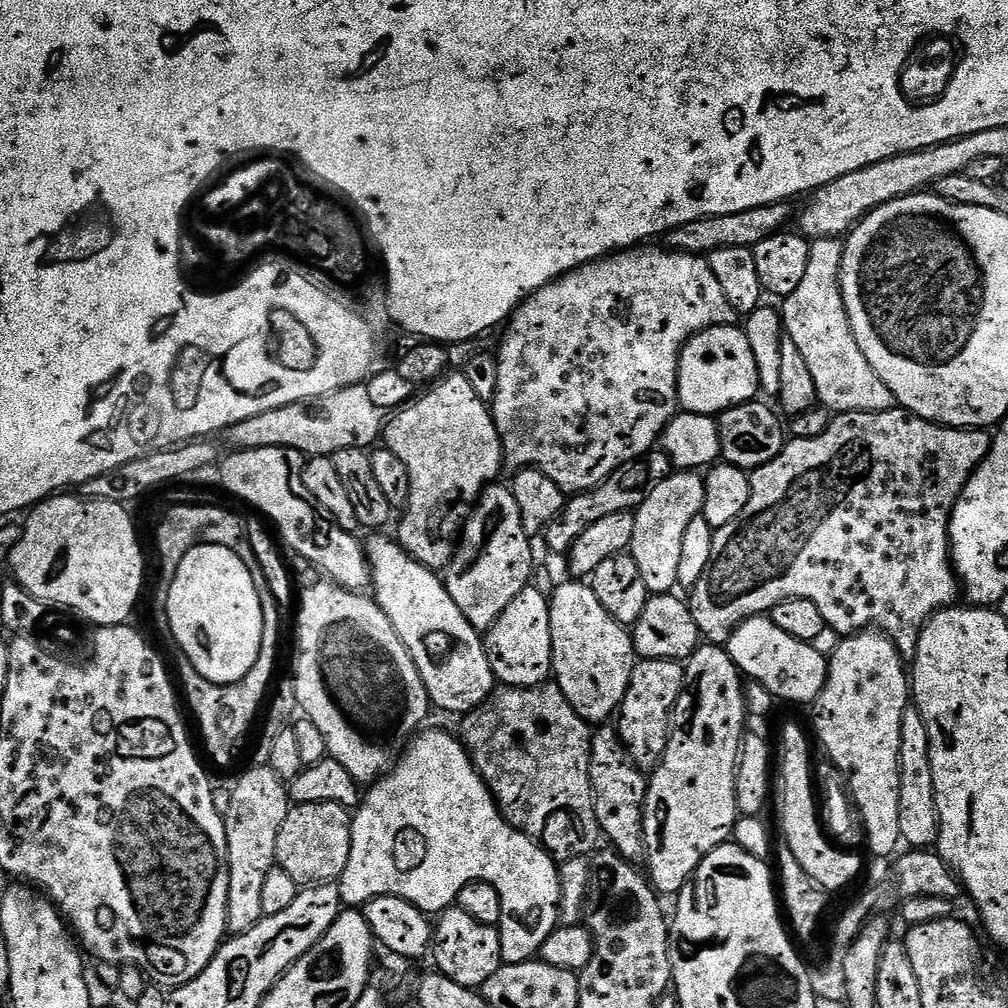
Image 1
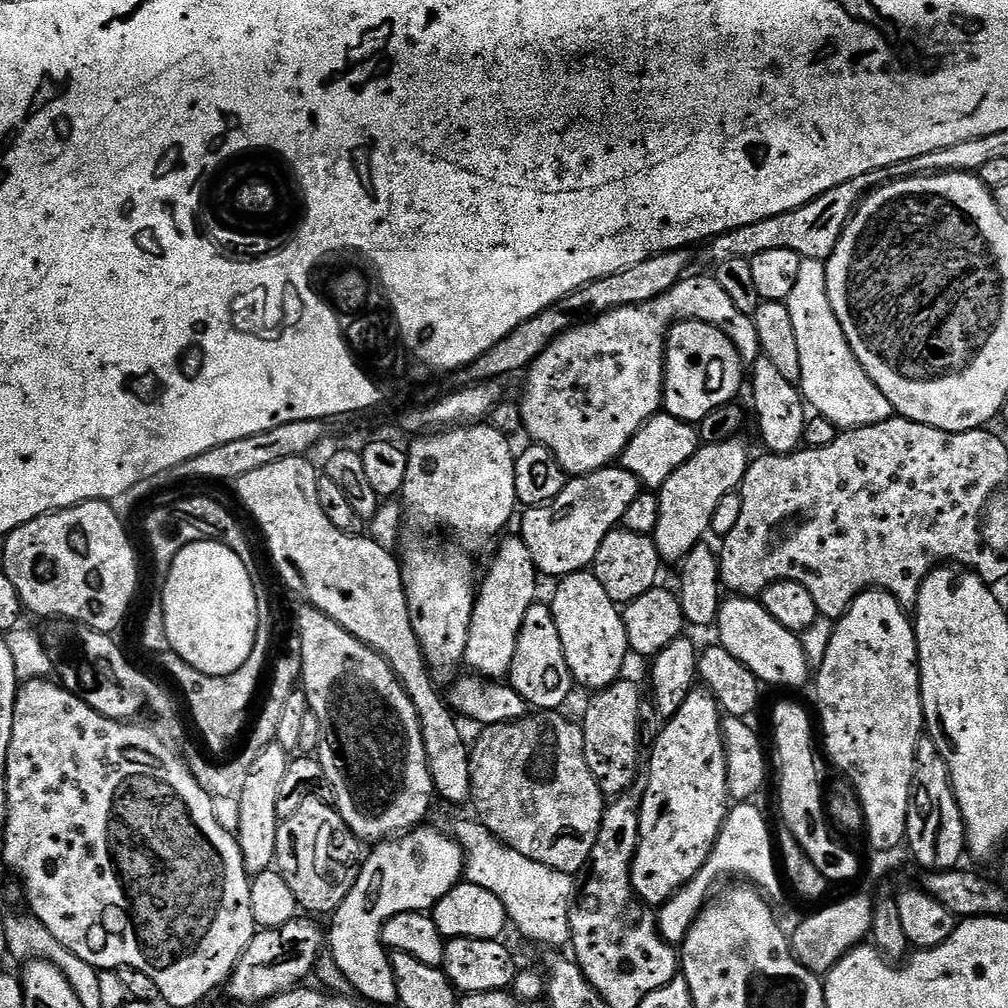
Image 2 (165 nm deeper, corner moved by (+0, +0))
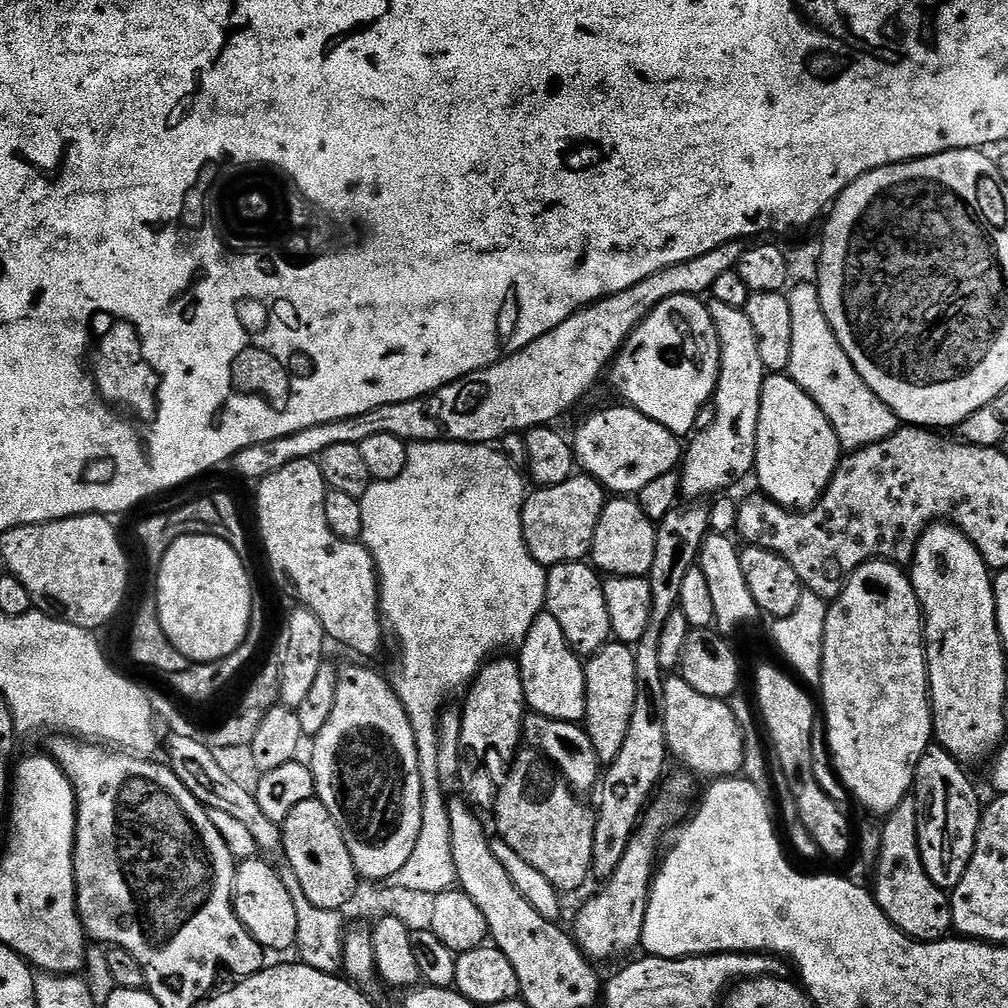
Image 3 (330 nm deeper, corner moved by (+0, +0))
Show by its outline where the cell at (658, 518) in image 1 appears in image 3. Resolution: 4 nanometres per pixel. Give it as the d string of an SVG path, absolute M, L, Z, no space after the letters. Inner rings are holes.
M709 299L707 306L720 339L720 377L714 397L717 417L709 429L691 437L692 445L689 448L687 445L682 456L680 491L692 502L703 501L703 496L723 493L739 476L747 472L749 475L753 471L756 463L758 410L766 375L762 358L758 355L754 329L750 327L750 318L746 318L744 310L725 306L714 299Z

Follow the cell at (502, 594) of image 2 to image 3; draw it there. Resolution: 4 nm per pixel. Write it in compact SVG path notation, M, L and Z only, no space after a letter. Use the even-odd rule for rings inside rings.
M504 658L489 659L488 663L480 669L463 697L465 698L464 708L462 707L460 712L462 749L466 753L467 770L461 771L458 784L459 787L464 787L463 795L477 809L491 809L494 804L494 793L498 788L498 780L495 780L488 772L480 772L484 768L484 760L480 756L497 756L505 762L511 761L521 747L524 734L526 705L520 665L515 659L500 659Z

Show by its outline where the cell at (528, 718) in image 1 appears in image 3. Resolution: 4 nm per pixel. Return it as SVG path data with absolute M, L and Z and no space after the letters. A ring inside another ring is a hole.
M535 750L517 751L512 769L502 780L494 796L494 813L499 839L530 862L542 878L549 880L557 892L576 892L592 876L594 850L594 812L583 804L555 768Z

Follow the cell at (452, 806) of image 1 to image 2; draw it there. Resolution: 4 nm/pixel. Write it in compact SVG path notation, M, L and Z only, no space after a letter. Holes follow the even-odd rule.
M417 826L399 838L379 841L373 847L376 849L363 857L350 894L331 913L332 929L326 932L327 951L328 948L332 951L337 970L361 1001L393 1005L398 1001L392 957L386 954L380 938L384 923L403 912L427 913L464 876L464 852L459 844L451 835L443 836L438 829L428 827Z

